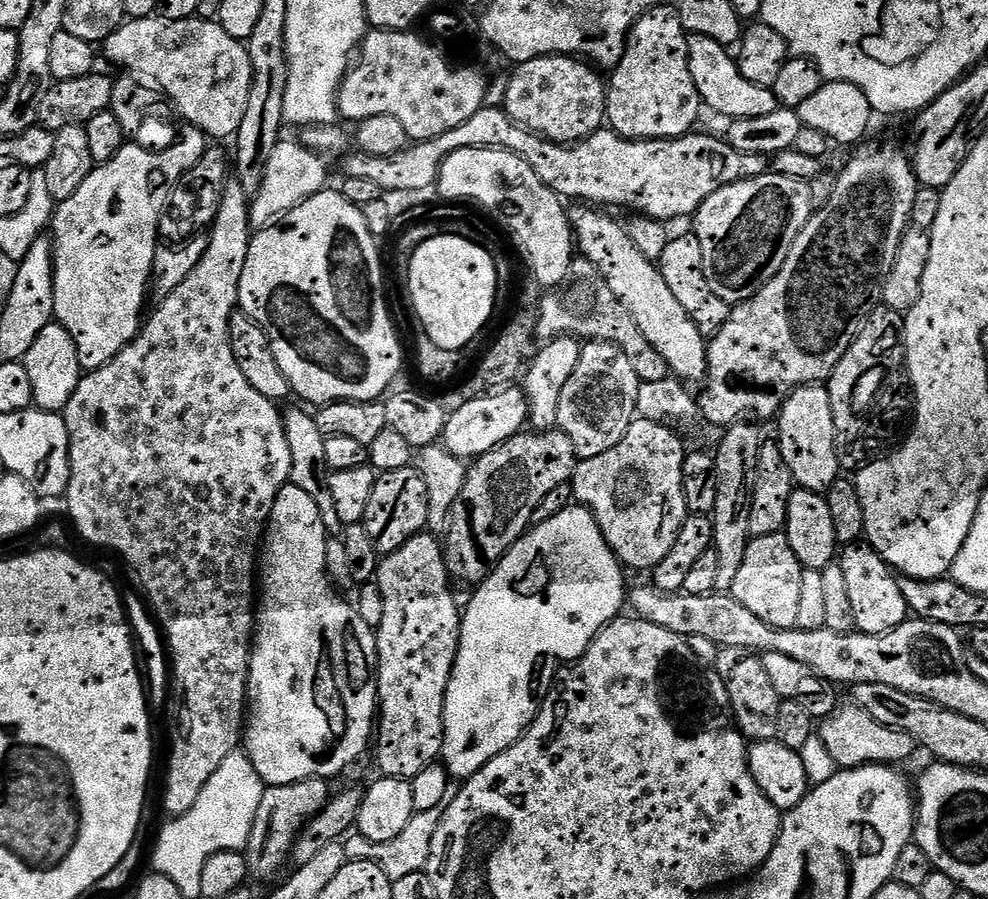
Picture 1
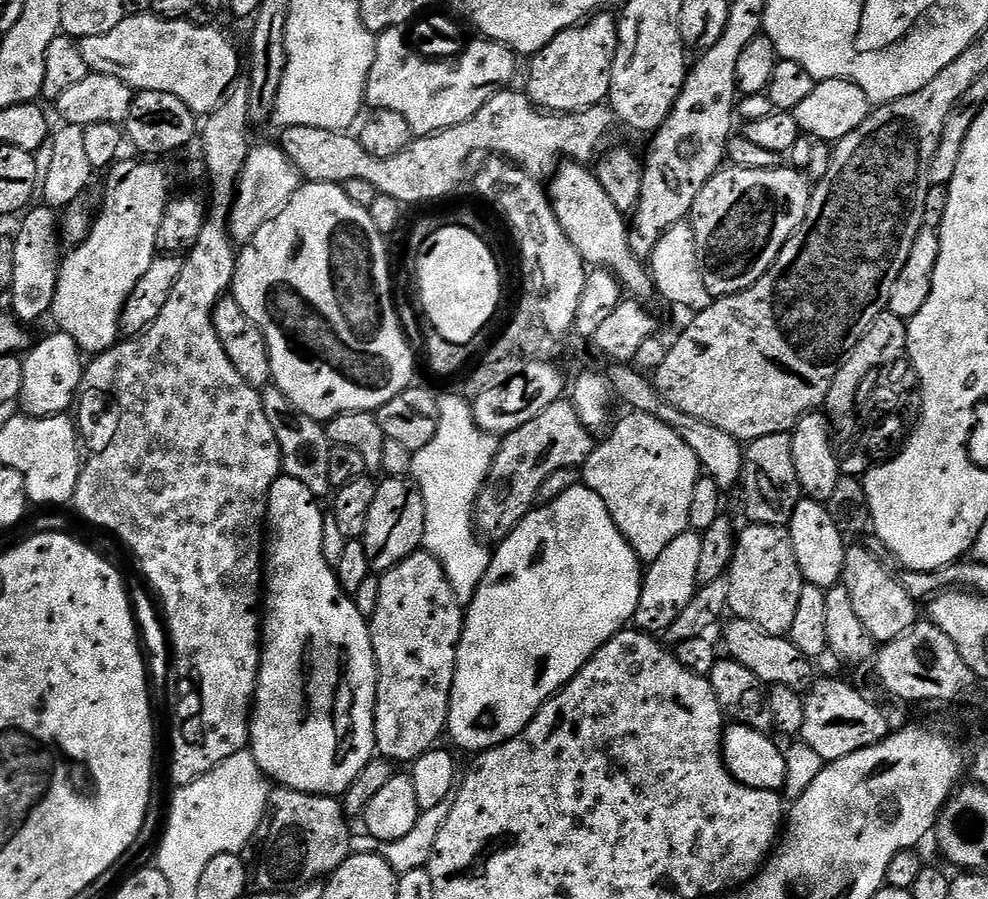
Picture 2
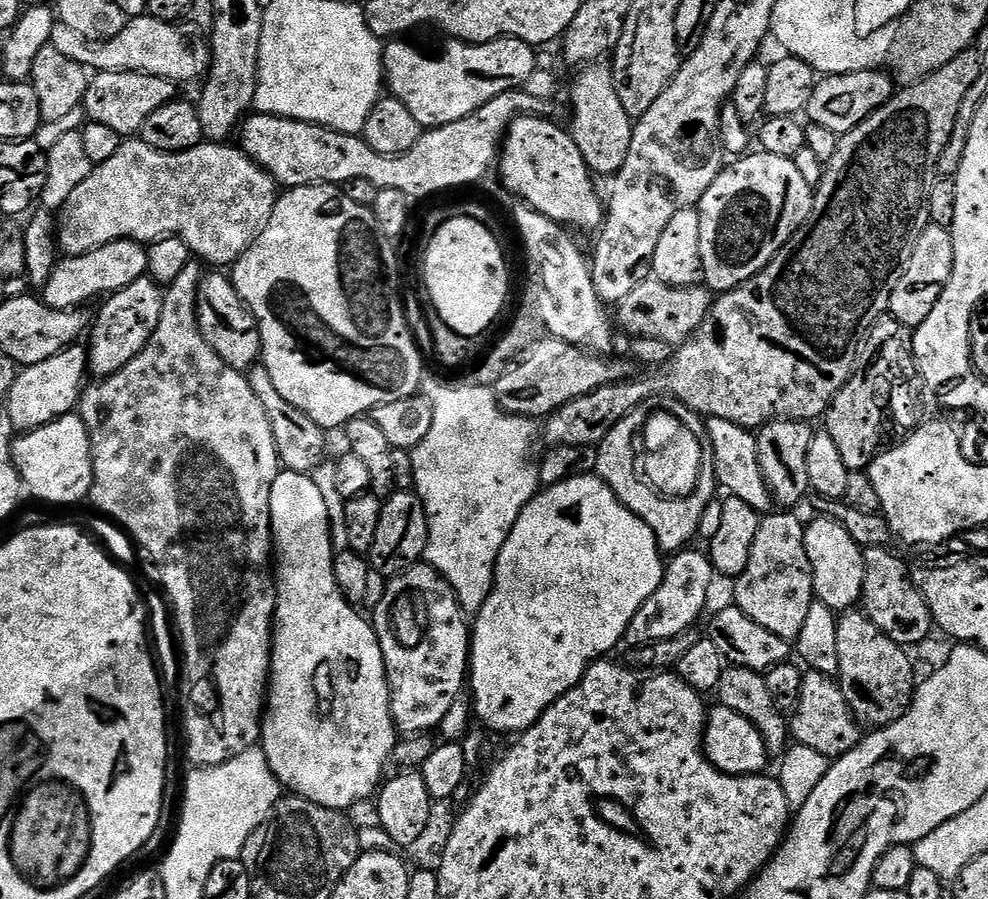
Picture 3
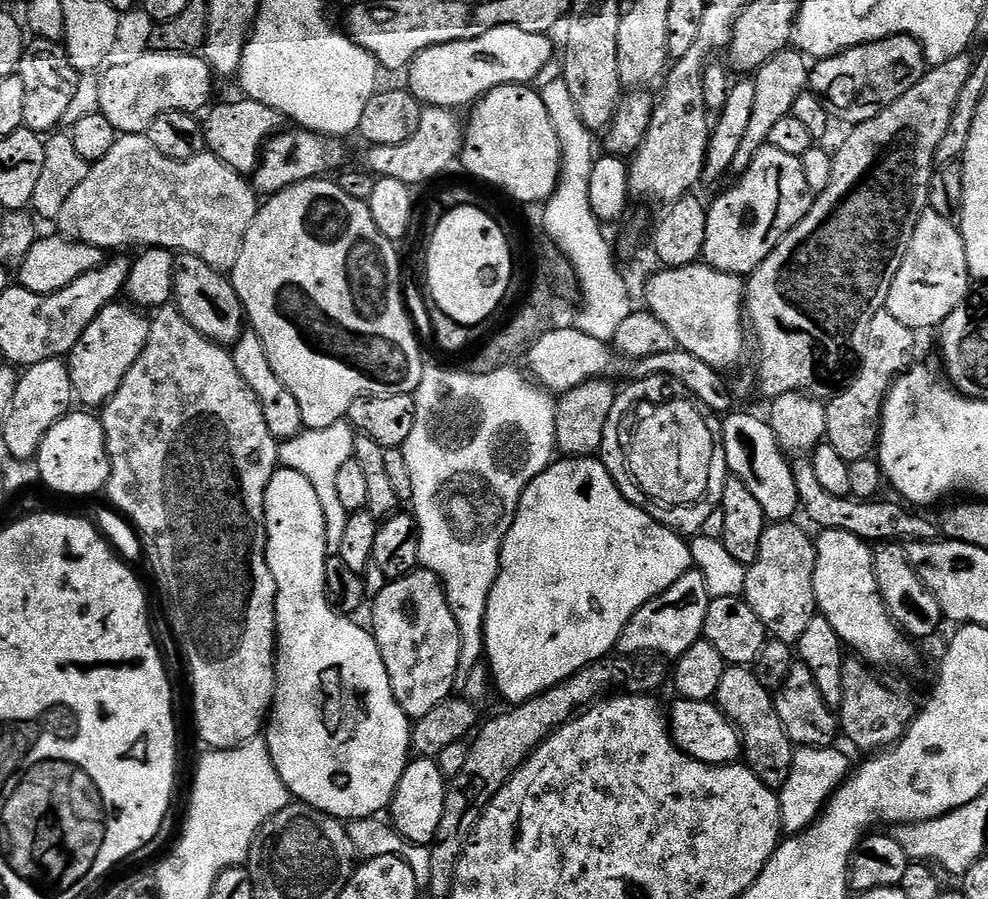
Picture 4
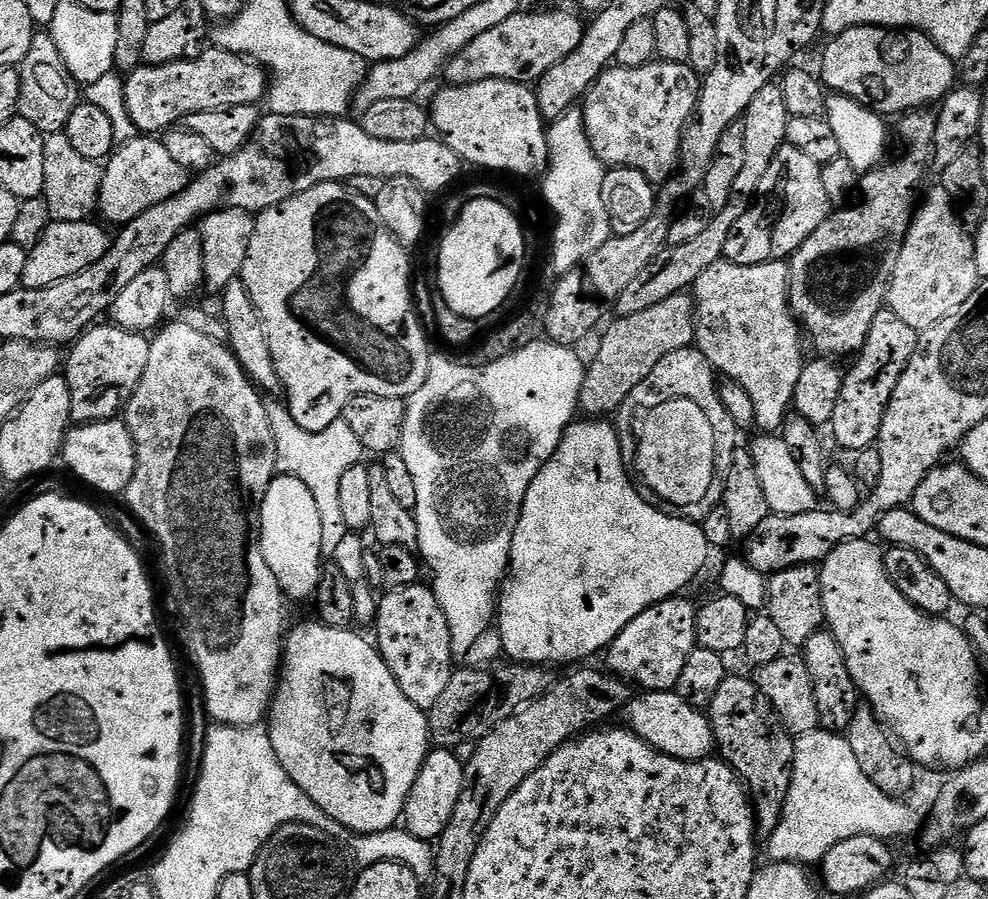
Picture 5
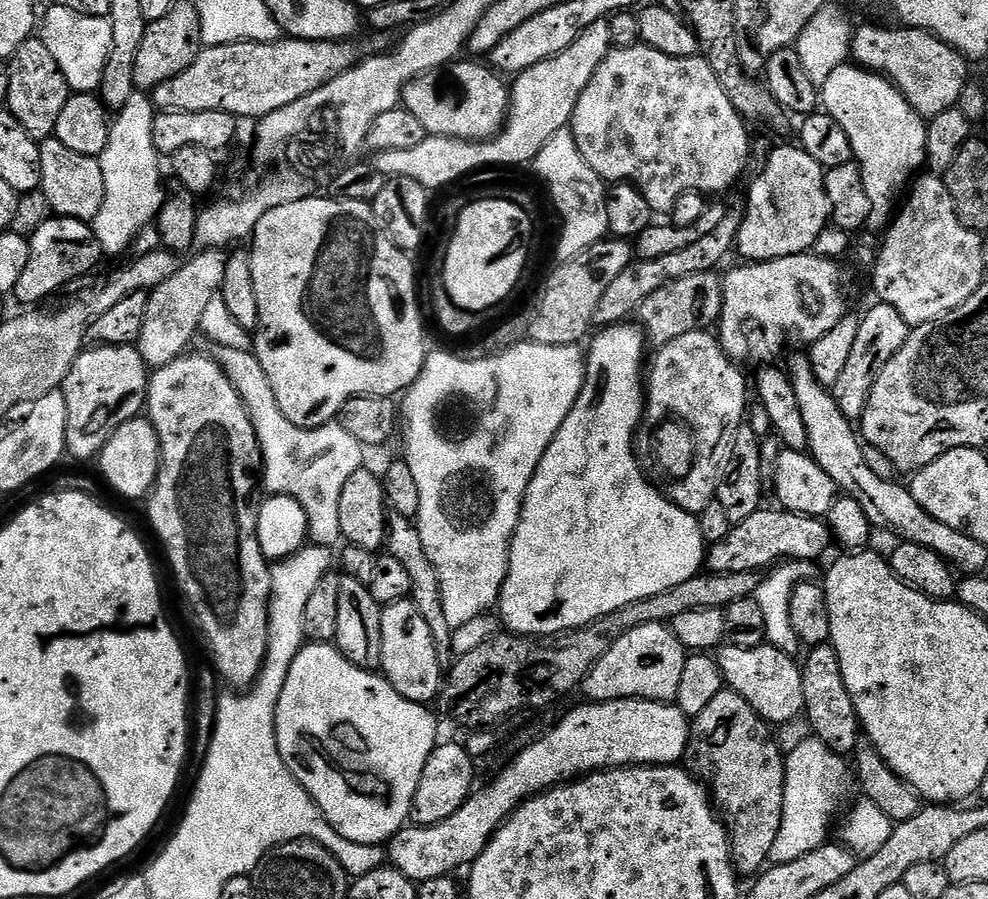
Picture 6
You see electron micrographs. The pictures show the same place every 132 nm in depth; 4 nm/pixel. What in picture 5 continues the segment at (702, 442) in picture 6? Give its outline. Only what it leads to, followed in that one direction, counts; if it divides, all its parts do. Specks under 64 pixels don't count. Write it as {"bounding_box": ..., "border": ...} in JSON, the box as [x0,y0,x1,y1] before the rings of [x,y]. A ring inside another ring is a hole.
{"bounding_box":[632,346,738,522],"border":[[[693,346],[682,350],[674,350],[674,354],[666,354],[666,358],[662,358],[662,362],[658,362],[654,366],[654,370],[656,372],[654,376],[666,374],[666,372],[704,372],[704,378],[702,376],[650,378],[650,374],[646,374],[646,378],[642,378],[642,382],[638,382],[638,386],[634,386],[632,391],[632,400],[656,400],[658,406],[662,406],[662,404],[696,404],[696,408],[702,408],[706,418],[710,418],[710,430],[714,430],[714,450],[716,451],[714,474],[710,477],[712,484],[707,488],[704,497],[700,497],[700,500],[682,506],[678,510],[679,515],[696,522],[703,517],[709,508],[721,507],[724,499],[724,480],[728,476],[732,456],[738,447],[738,441],[736,441],[738,429],[736,423],[730,418],[730,414],[726,414],[726,406],[722,406],[722,402],[718,398],[718,390],[716,389],[718,383],[717,373],[714,371],[711,362],[700,353],[699,348]],[[664,396],[692,396],[692,400],[700,400],[701,406],[698,406],[698,402],[659,402],[659,400],[664,400]]]}

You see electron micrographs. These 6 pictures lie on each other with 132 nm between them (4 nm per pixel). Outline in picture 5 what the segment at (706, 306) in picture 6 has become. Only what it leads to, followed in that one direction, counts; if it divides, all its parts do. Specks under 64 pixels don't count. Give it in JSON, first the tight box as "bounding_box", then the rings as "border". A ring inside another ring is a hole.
{"bounding_box":[578,294,696,418],"border":[[[677,294],[665,301],[658,302],[657,305],[647,307],[644,310],[638,310],[637,313],[620,314],[620,317],[609,326],[608,329],[603,329],[604,337],[600,340],[600,345],[596,348],[596,357],[593,358],[592,364],[587,365],[584,373],[584,381],[582,382],[582,390],[580,391],[580,403],[578,405],[579,411],[588,418],[604,418],[609,414],[614,414],[622,406],[622,402],[626,402],[626,394],[630,394],[634,390],[634,386],[638,386],[638,382],[642,382],[642,378],[646,378],[646,374],[650,374],[650,370],[654,370],[654,366],[658,362],[662,362],[662,358],[666,358],[666,354],[674,354],[674,350],[682,350],[683,348],[693,347],[696,339],[696,305],[693,297],[688,294]]]}

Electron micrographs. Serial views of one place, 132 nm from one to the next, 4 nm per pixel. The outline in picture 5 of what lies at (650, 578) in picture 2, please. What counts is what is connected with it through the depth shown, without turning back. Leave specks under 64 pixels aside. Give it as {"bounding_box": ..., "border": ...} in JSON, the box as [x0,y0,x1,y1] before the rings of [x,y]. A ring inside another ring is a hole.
{"bounding_box":[607,594,698,692],"border":[[[677,594],[661,604],[650,606],[638,618],[631,620],[615,640],[608,645],[607,671],[612,675],[627,680],[629,684],[640,690],[649,692],[670,692],[675,689],[678,678],[682,675],[682,666],[686,666],[686,658],[698,646],[696,643],[697,605],[683,600]]]}

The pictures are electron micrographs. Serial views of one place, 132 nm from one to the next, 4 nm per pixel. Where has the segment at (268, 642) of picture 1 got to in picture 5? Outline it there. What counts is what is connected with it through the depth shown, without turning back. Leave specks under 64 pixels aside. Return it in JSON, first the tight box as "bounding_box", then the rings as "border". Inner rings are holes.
{"bounding_box":[260,475,430,835],"border":[[[277,475],[270,482],[260,507],[260,549],[262,558],[266,558],[266,566],[274,570],[274,578],[278,578],[280,588],[289,601],[304,600],[315,593],[322,571],[322,518],[318,518],[318,506],[314,502],[314,494],[306,490],[306,486],[293,476]],[[319,622],[300,624],[296,629],[287,633],[282,644],[282,667],[278,673],[276,691],[272,697],[272,706],[266,717],[266,727],[270,734],[270,742],[274,746],[274,754],[278,762],[290,774],[290,778],[306,795],[316,803],[332,820],[346,826],[349,832],[358,832],[364,835],[380,833],[382,830],[395,827],[403,815],[406,798],[414,786],[414,779],[418,770],[424,764],[430,751],[430,738],[427,713],[416,706],[404,694],[401,687],[390,674],[386,662],[380,657],[375,643],[363,640],[358,633],[348,628],[325,628]]]}

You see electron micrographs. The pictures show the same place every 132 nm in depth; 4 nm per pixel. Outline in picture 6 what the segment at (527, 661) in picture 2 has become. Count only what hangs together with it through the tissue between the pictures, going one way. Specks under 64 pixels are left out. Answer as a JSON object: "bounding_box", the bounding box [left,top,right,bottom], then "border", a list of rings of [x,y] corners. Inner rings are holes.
{"bounding_box":[498,324,706,636],"border":[[[620,324],[617,328],[608,328],[593,335],[592,349],[586,352],[586,367],[584,370],[584,385],[570,410],[566,414],[566,422],[558,430],[554,442],[542,454],[542,462],[538,462],[538,470],[530,482],[524,495],[524,504],[520,508],[520,521],[516,532],[512,535],[512,545],[508,551],[508,573],[500,591],[498,601],[498,616],[503,627],[509,633],[518,636],[556,636],[560,632],[570,632],[573,628],[581,628],[602,619],[606,614],[614,614],[614,610],[622,610],[630,602],[638,602],[650,598],[654,594],[662,594],[662,590],[670,590],[690,578],[694,578],[705,567],[706,545],[702,538],[699,519],[693,513],[687,512],[680,505],[672,503],[667,495],[664,496],[644,477],[642,467],[634,447],[638,429],[644,419],[646,403],[646,360],[644,364],[644,348],[646,337],[639,327],[631,328],[628,324]]]}

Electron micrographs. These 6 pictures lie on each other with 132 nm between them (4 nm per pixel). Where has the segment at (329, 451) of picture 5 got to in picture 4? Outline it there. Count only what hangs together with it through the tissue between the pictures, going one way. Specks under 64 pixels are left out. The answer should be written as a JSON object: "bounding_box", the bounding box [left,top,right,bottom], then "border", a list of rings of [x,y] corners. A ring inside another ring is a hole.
{"bounding_box":[278,424,350,553],"border":[[[331,424],[325,428],[309,428],[299,432],[294,438],[283,441],[278,448],[278,460],[281,465],[306,478],[310,486],[318,494],[318,503],[322,506],[322,518],[326,518],[326,538],[328,539],[329,553],[339,553],[342,546],[342,534],[346,530],[346,522],[350,513],[346,506],[338,498],[337,493],[337,475],[338,466],[342,459],[340,453],[340,424]]]}

